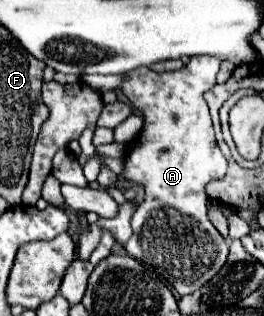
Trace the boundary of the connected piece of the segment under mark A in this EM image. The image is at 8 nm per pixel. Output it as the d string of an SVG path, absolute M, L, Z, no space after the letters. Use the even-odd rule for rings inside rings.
M192 56L186 66L174 72L154 72L140 66L128 74L98 76L84 74L82 82L96 92L122 90L136 110L142 112L144 128L134 146L124 156L122 178L130 184L144 186L144 202L132 216L132 238L126 252L144 264L154 266L176 288L180 296L204 286L226 262L228 246L208 220L208 196L204 186L226 176L226 158L214 140L212 120L204 92L216 84L222 60L214 56Z

